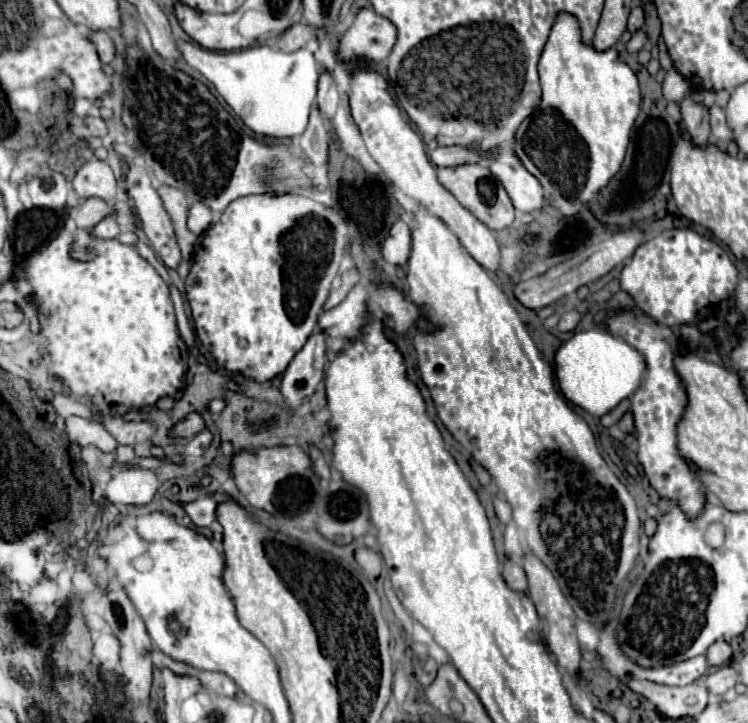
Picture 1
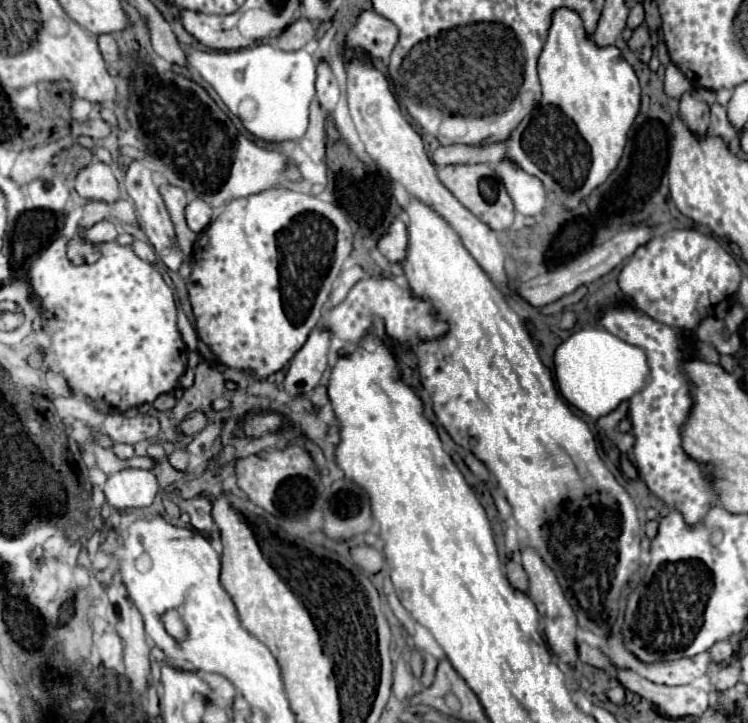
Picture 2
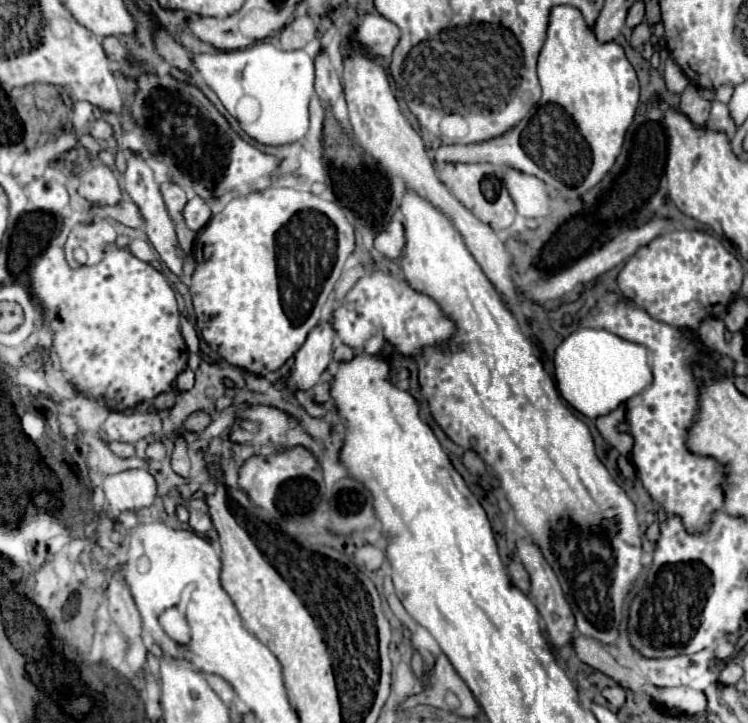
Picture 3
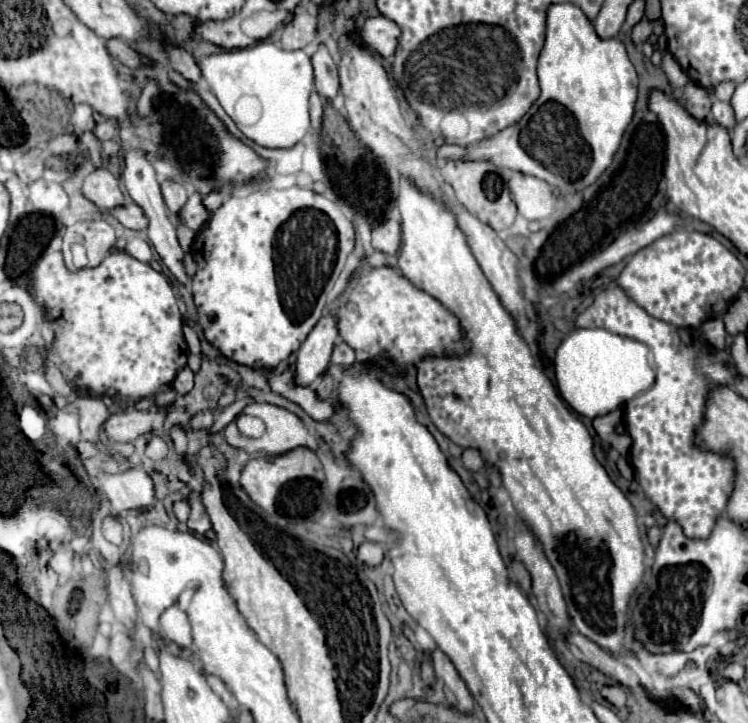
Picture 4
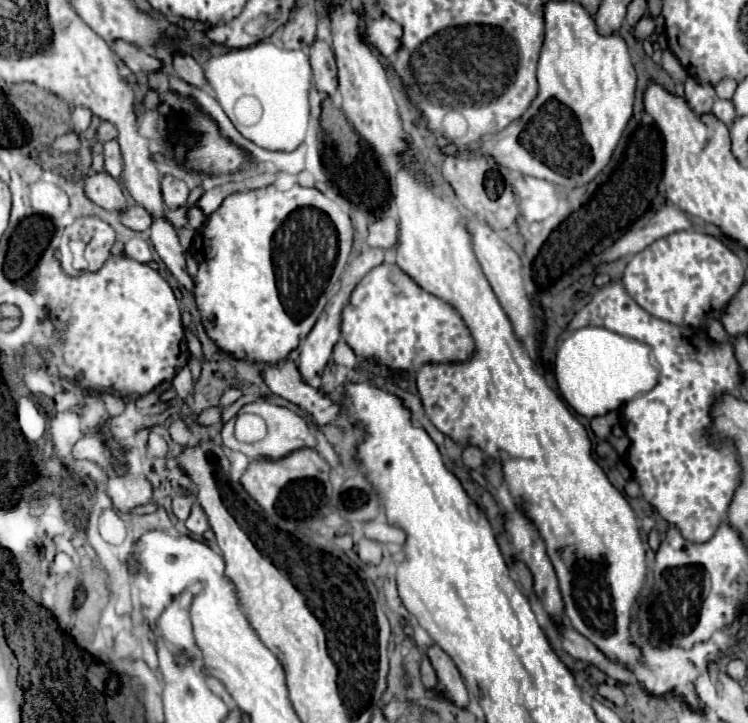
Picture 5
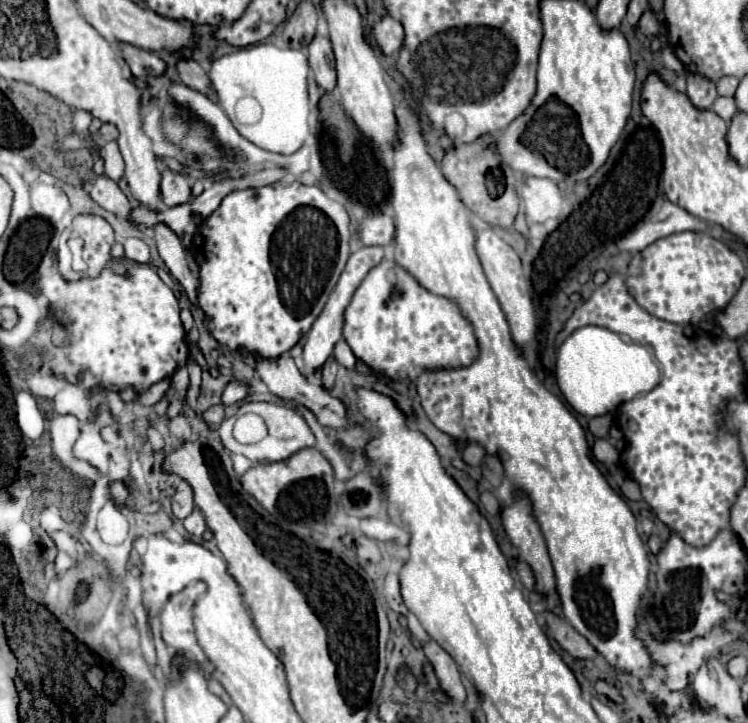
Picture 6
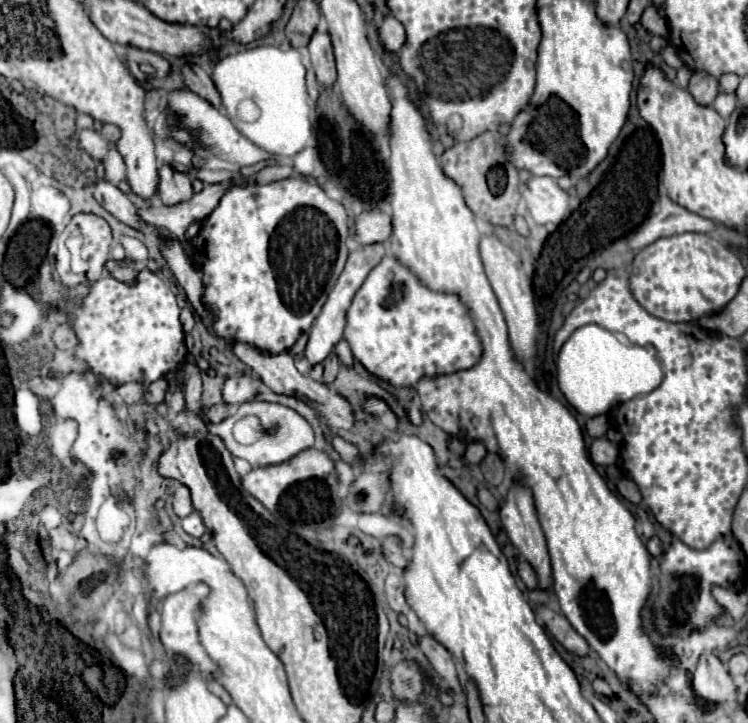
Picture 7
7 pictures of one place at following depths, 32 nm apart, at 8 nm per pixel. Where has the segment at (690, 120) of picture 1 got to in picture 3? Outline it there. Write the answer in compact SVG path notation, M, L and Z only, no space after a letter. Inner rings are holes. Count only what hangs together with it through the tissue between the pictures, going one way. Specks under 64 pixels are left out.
M690 84L684 92L682 92L682 100L680 100L680 108L682 112L696 124L696 126L706 126L708 118L710 118L710 100L706 100L700 92L698 86Z

